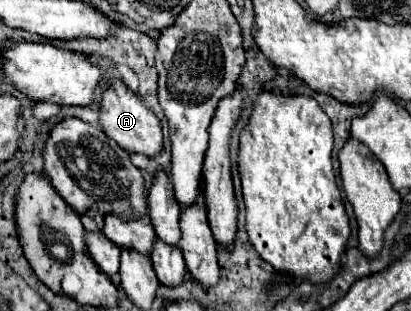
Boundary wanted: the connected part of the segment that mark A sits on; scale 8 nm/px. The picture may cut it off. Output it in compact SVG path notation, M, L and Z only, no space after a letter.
M112 80L110 88L104 92L102 98L102 114L100 124L104 126L104 132L124 150L138 152L148 158L154 158L162 152L162 124L156 118L156 114L150 108L144 108L144 102L138 94L126 88L122 80Z

